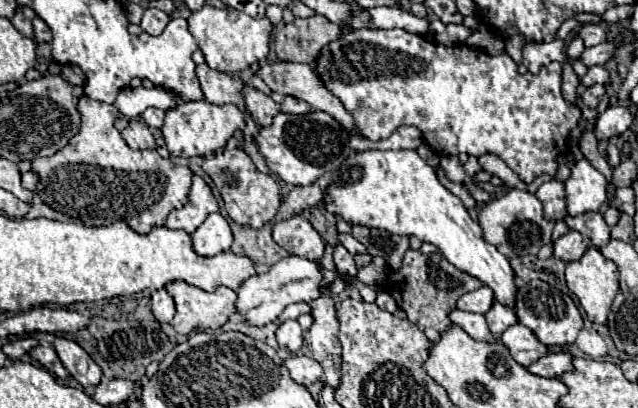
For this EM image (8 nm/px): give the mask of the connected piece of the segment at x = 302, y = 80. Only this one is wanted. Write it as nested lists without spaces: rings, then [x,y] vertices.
[[[274,62],[274,64],[260,64],[260,68],[254,70],[254,74],[258,74],[272,92],[278,92],[282,96],[296,96],[308,104],[312,104],[314,110],[322,110],[328,112],[332,118],[336,118],[352,136],[356,136],[356,126],[352,120],[352,114],[344,108],[344,104],[340,104],[340,100],[336,96],[332,96],[332,92],[328,92],[328,88],[324,88],[324,84],[320,84],[320,76],[316,76],[316,70],[310,64],[294,64],[294,62]]]

